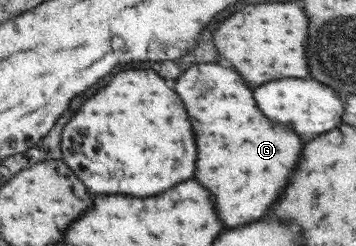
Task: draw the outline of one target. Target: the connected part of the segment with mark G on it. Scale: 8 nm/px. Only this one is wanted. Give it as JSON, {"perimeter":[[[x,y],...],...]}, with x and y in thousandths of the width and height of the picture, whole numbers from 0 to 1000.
{"perimeter":[[[553,260],[511,301],[489,333],[497,333],[497,382],[525,431],[559,577],[559,691],[548,724],[559,715],[559,740],[604,789],[615,878],[638,919],[683,919],[683,902],[728,894],[761,854],[761,837],[772,837],[812,756],[857,593],[846,553],[834,553],[806,504],[772,504],[744,480],[711,398],[711,374],[660,285],[615,260]]]}

